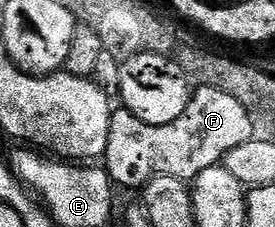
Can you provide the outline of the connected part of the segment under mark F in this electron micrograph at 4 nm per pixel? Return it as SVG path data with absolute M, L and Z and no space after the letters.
M197 87L189 96L187 109L178 119L167 125L147 125L147 121L139 121L130 111L114 110L111 117L111 133L107 133L107 149L103 156L104 170L118 188L137 187L144 189L155 177L179 177L186 181L196 179L203 169L218 166L231 153L231 149L239 149L239 145L247 145L255 137L253 119L250 108L239 105L235 97L223 93L219 89Z

